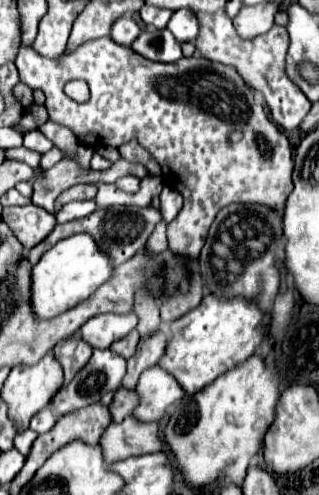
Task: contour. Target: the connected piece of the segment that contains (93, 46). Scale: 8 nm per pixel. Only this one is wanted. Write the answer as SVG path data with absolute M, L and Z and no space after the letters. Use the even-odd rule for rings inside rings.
M98 38L84 42L74 52L66 52L54 62L40 56L32 46L20 46L16 56L16 68L20 72L20 82L30 88L38 88L46 94L46 108L50 120L60 122L74 130L78 140L88 146L114 146L120 148L132 138L146 148L152 158L162 168L164 182L178 184L172 186L184 196L184 208L168 224L168 244L170 250L184 256L198 256L208 228L216 214L232 202L262 202L266 206L282 206L292 190L292 148L288 138L278 130L278 126L268 120L264 106L256 102L254 90L242 80L242 76L226 64L212 62L204 56L180 58L174 64L150 62L140 54L134 54L128 46L116 44L112 38ZM70 80L86 80L90 86L90 98L82 104L64 94L64 86Z

